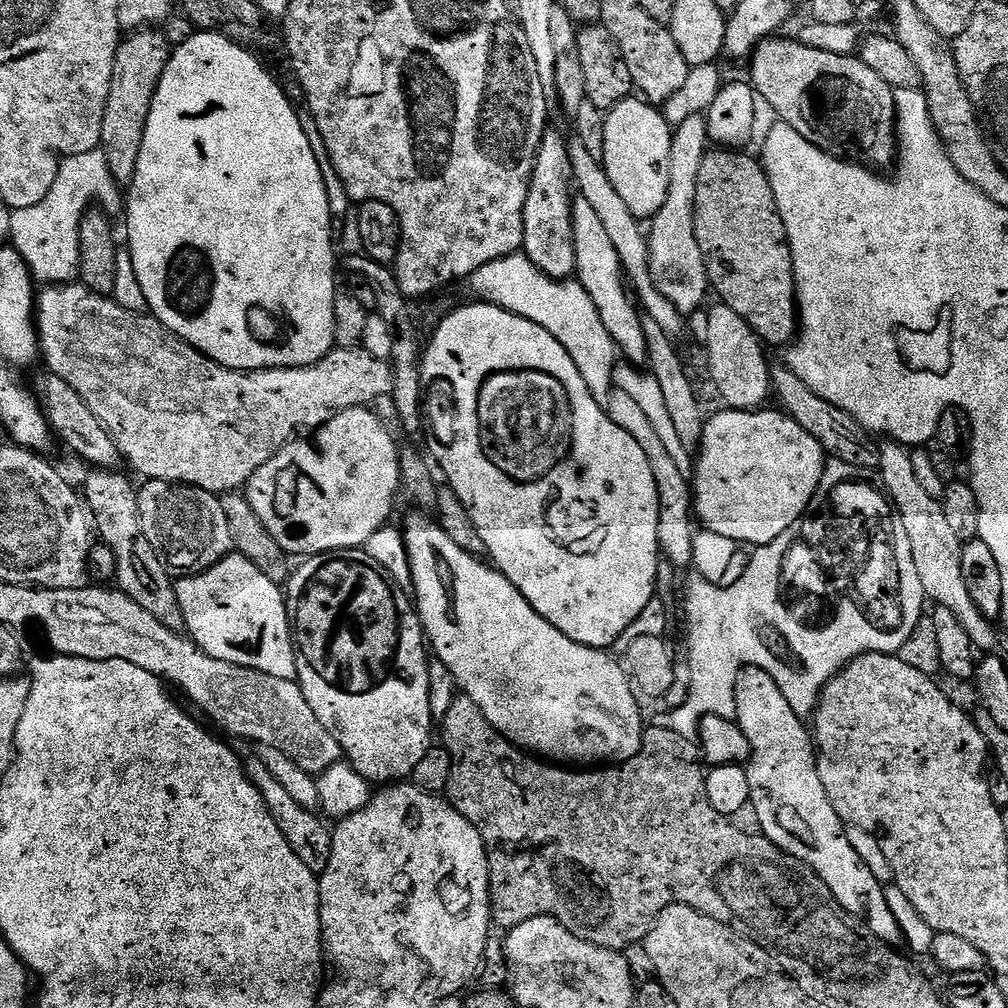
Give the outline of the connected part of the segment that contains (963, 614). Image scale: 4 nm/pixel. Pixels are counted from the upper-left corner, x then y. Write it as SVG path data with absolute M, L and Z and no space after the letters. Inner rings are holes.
M885 443L880 448L878 475L884 479L883 491L892 501L906 526L906 538L910 538L910 550L914 554L914 566L918 566L918 578L922 578L922 590L933 605L953 611L962 622L966 634L970 634L973 649L992 654L996 649L996 628L991 619L978 610L970 590L966 590L966 578L962 578L962 542L949 525L941 501L930 498L914 474L912 453L905 445ZM886 445L886 446L885 446ZM933 600L933 601L932 601Z

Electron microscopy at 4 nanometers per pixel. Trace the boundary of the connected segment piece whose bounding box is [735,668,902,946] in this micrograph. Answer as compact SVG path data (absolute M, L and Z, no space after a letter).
M745 668L736 684L736 718L735 721L746 734L752 747L751 757L746 765L750 782L750 808L756 811L756 820L760 823L759 831L770 842L774 842L786 854L798 858L806 866L810 866L830 886L834 898L847 912L862 913L862 919L868 929L887 944L899 945L902 931L895 920L890 906L887 904L885 885L880 883L874 874L870 874L870 866L858 858L858 850L850 846L846 835L846 826L838 818L834 806L830 806L830 798L826 798L826 790L822 790L822 778L818 778L816 769L816 750L814 736L805 721L795 712L786 694L761 668Z

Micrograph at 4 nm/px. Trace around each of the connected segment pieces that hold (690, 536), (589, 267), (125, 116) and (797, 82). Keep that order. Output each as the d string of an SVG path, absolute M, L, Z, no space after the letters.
M613 389L606 410L611 420L626 430L638 442L638 446L642 447L650 461L651 469L654 471L655 485L658 486L659 492L658 536L661 555L680 568L691 567L693 565L693 540L696 533L696 522L694 519L694 496L689 479L681 474L650 424L650 420L639 404L634 401L634 398L630 397L630 394Z
M579 198L573 199L572 202L572 225L574 226L574 254L576 255L575 279L584 287L586 294L590 294L590 302L598 306L602 326L610 330L619 355L627 363L637 366L647 365L648 347L642 312L637 301L630 295L624 267L618 258L618 250L614 250L609 232L599 220L598 213L590 206L590 202Z
M136 30L129 38L121 39L120 49L114 58L114 74L110 82L110 94L106 102L103 132L100 143L108 157L108 165L117 185L128 186L138 166L138 154L142 150L142 138L150 118L152 99L158 90L158 82L168 65L170 44L160 30Z
M769 38L762 41L750 57L750 63L752 63L750 83L756 89L757 97L763 103L765 100L780 115L777 117L783 123L790 125L794 130L798 130L798 134L802 134L802 138L806 138L808 142L818 146L824 152L828 152L832 156L838 156L842 160L851 160L855 163L865 165L873 170L884 170L884 167L888 163L891 165L898 156L898 141L896 139L896 93L894 89L886 82L882 82L882 78L878 78L878 74L874 74L874 70L870 70L870 66L866 66L866 62L862 62L859 55L843 56L842 54L830 54L830 50L818 50L809 44L800 43L799 39L796 38L792 38L792 40L780 39Z

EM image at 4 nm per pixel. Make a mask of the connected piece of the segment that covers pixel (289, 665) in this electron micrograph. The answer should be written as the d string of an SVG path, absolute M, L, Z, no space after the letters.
M239 554L227 556L205 572L175 581L187 635L206 654L222 662L246 666L274 678L296 680L296 645L281 585Z

